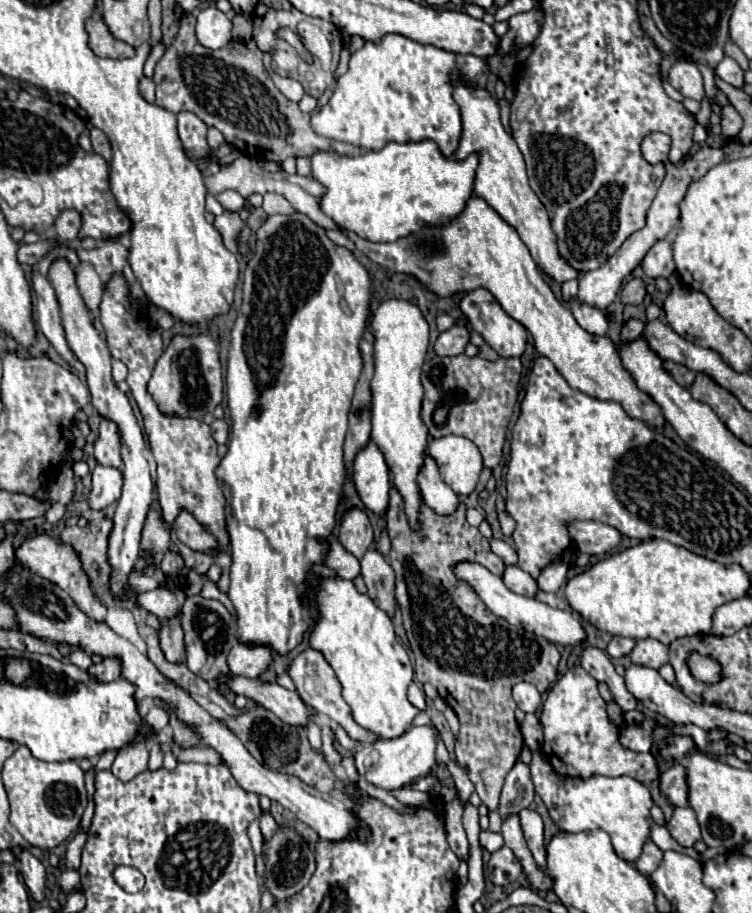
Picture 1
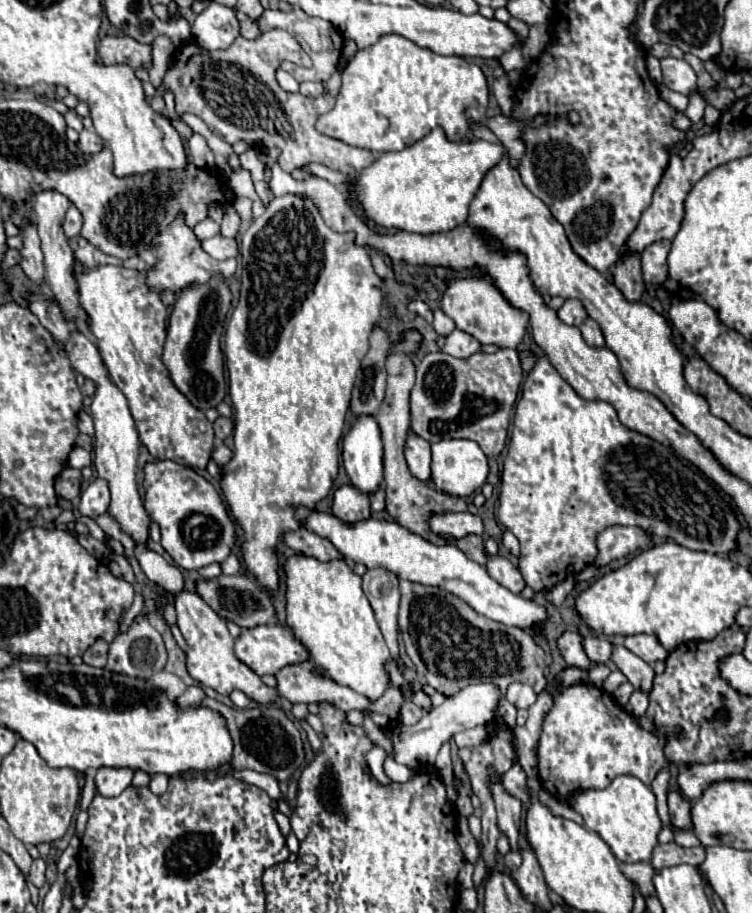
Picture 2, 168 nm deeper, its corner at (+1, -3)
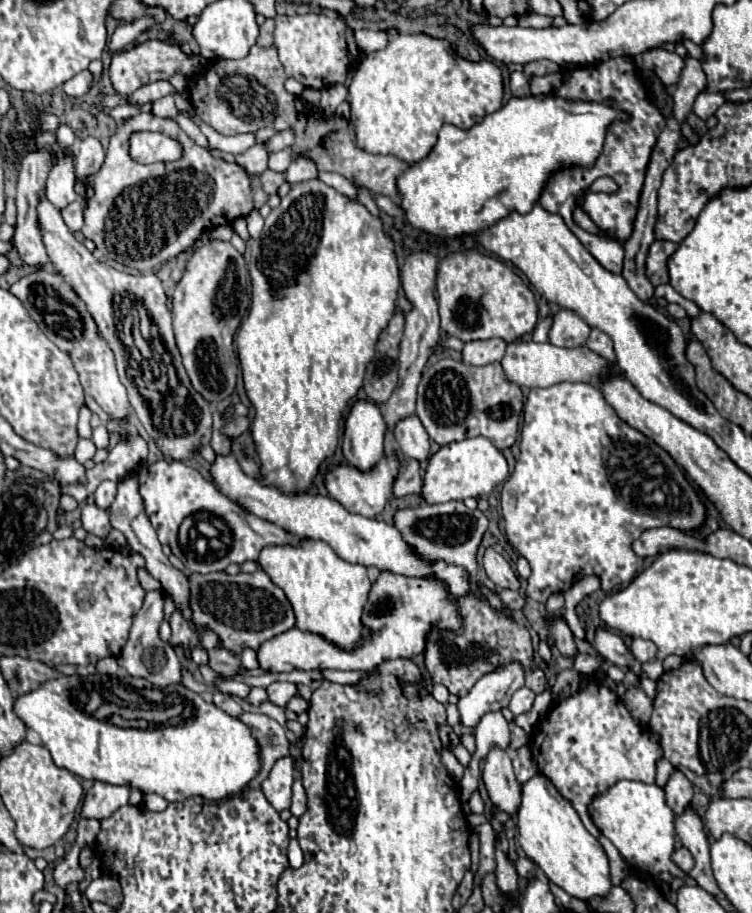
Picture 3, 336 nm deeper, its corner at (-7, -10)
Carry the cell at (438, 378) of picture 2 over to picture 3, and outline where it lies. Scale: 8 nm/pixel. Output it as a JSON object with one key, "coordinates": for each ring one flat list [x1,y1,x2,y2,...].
{"coordinates":[[440,358,422,372,416,414,420,416,430,438,440,446,472,436,486,436,498,450,510,448,518,438,520,412,522,390,504,378,498,362,476,368,450,358]]}

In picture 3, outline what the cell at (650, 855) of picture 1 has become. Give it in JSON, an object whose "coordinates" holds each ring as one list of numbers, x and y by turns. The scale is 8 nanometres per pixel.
{"coordinates":[[682,846,682,848,678,848,678,850,674,852,672,860,674,860,682,870,686,870,686,872,690,872,690,870,694,868,694,858,692,858,692,854,690,854,684,846]]}

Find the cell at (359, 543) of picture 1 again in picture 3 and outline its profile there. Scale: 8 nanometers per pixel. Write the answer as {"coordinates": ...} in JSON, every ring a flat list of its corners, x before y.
{"coordinates":[[384,456,376,466,372,466,366,472,362,472,350,464,338,464,338,466,332,466,326,470,324,484,326,484,330,498,338,500,348,512,362,514,366,518,374,518,384,510,386,502,392,498,392,486,398,476,398,470,400,470,400,462,396,456,390,456,390,458]]}

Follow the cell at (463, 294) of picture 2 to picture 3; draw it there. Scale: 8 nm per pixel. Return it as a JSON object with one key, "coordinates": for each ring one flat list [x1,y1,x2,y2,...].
{"coordinates":[[478,250,450,252,444,256,436,274,436,294,440,328,462,342,488,340,494,336,514,342,516,338,532,332,538,320,534,294,524,280,504,262]]}

